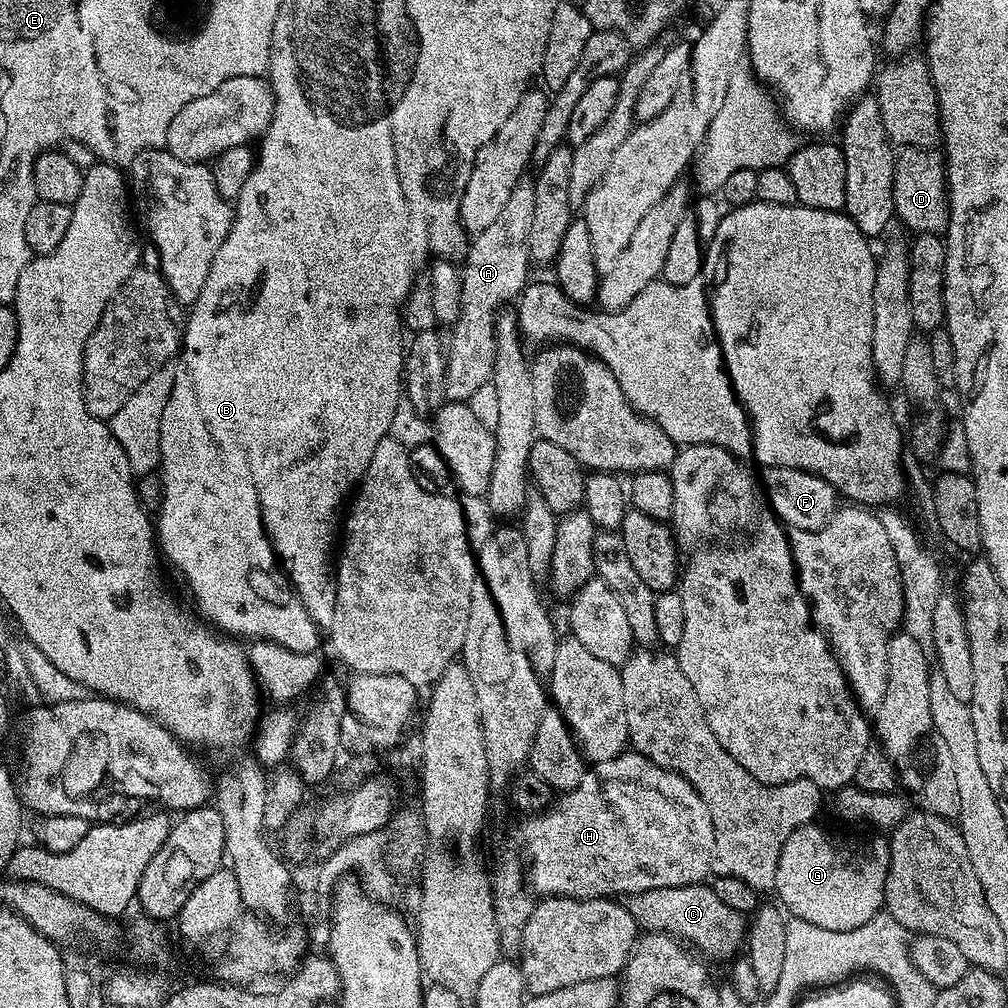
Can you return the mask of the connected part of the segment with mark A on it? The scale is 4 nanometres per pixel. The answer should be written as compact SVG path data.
M525 178L514 186L514 194L510 194L510 202L486 226L486 230L475 233L471 237L462 260L462 302L460 316L451 325L452 340L447 341L448 365L444 379L444 394L449 401L466 402L478 386L489 383L495 366L496 344L496 308L503 306L507 300L515 301L529 283L528 268L528 235L532 225L534 210L535 183Z

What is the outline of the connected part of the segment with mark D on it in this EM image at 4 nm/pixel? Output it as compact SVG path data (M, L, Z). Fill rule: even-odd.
M905 148L896 152L894 166L894 206L895 215L912 234L948 231L948 174L944 157L932 148Z

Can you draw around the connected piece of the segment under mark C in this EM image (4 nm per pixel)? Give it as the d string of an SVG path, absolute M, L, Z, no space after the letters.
M704 882L687 884L682 888L655 888L649 892L633 892L627 897L626 907L641 929L666 932L691 946L709 961L731 961L739 953L736 952L739 948L741 951L746 940L745 913L730 910L730 906L722 906L718 894L714 894L712 887Z

